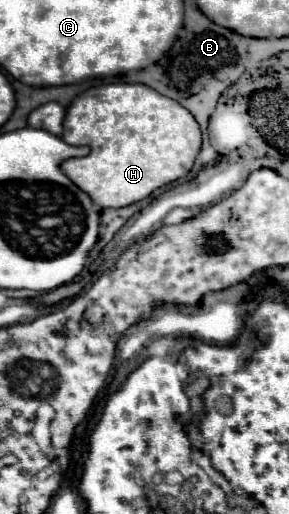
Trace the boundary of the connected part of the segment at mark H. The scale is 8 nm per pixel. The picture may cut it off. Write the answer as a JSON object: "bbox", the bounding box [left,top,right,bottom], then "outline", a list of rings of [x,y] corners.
{"bbox":[61,84,201,208],"outline":[[[107,84],[85,90],[67,108],[63,122],[63,140],[73,146],[89,144],[91,148],[91,152],[83,158],[65,160],[61,166],[65,174],[85,194],[89,194],[99,208],[123,208],[189,174],[201,148],[201,128],[195,118],[191,118],[191,112],[187,108],[145,84]]]}

